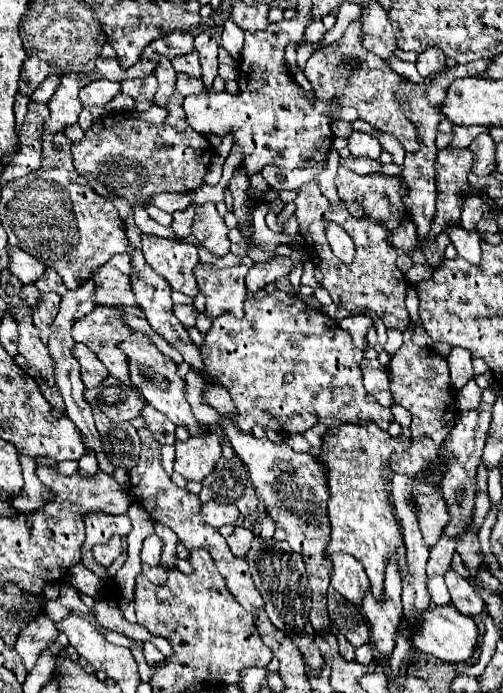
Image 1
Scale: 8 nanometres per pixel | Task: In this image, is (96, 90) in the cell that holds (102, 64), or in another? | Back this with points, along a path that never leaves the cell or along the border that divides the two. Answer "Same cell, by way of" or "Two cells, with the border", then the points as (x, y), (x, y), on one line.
Two cells, with the border (95, 79), (99, 80), (105, 78), (114, 82), (121, 82)

